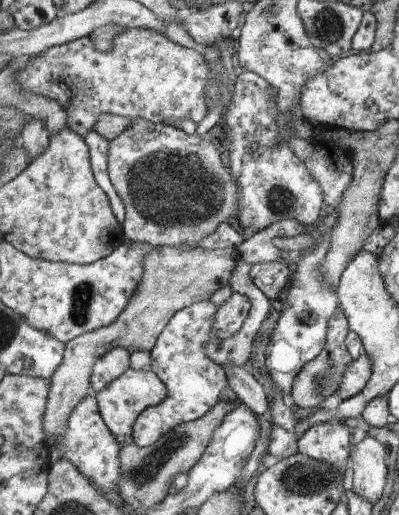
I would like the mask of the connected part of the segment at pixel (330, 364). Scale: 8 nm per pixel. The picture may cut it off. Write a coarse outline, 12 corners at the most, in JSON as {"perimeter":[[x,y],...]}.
{"perimeter":[[343,307],[330,319],[324,350],[295,378],[295,406],[319,408],[342,387],[355,360]]}

